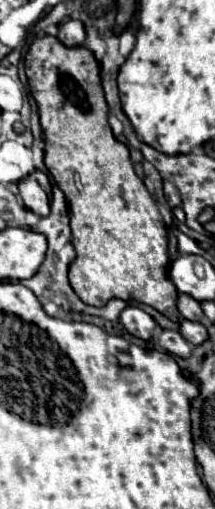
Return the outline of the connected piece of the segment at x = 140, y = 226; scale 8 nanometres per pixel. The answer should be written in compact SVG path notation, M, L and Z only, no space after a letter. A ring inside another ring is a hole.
M45 35L37 39L25 55L25 75L39 109L45 139L45 165L59 189L65 193L69 205L71 243L77 253L69 265L69 283L73 291L85 305L93 307L103 307L113 297L123 301L133 299L151 305L177 323L177 289L167 275L169 263L179 255L177 239L169 233L167 247L167 229L161 213L143 181L135 175L129 149L111 133L107 123L107 103L99 79L99 63L93 53L87 47L65 47L57 37Z

